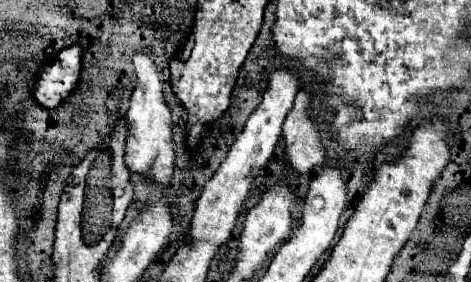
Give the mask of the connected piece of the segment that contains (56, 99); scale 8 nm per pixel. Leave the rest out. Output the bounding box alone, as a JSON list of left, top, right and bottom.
[34,45,82,109]

